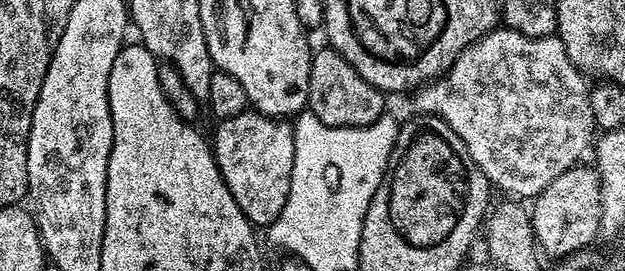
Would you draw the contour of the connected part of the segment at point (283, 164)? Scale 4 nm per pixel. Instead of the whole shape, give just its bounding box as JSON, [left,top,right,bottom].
[211,111,295,227]

